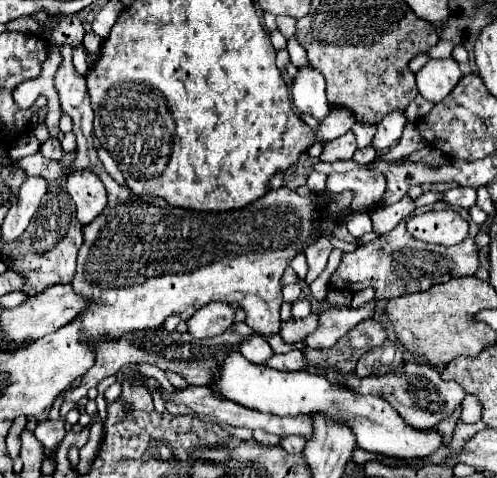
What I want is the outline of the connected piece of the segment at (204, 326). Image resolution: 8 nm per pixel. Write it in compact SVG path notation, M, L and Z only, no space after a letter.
M211 302L199 308L189 320L187 320L187 332L195 338L209 338L225 332L233 326L235 310L229 304Z

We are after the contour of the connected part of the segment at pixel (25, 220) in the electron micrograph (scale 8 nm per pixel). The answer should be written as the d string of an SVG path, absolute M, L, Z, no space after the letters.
M27 178L25 180L17 200L9 208L9 212L1 224L1 242L3 244L17 240L25 232L33 214L39 208L43 194L45 194L45 180L41 180L41 178Z

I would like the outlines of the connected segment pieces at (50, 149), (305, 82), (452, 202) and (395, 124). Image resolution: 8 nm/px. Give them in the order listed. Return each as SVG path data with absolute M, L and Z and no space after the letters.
M57 138L48 139L45 143L40 146L41 154L47 159L59 162L63 157L63 150L61 143Z
M311 66L297 72L297 78L293 82L291 100L297 108L297 112L313 116L319 122L331 112L331 106L325 96L325 80Z
M451 188L443 192L441 202L449 204L449 206L461 206L461 208L469 208L473 206L477 200L477 192L473 188Z
M391 112L389 116L385 116L385 120L381 124L377 124L377 134L371 142L371 146L381 152L391 148L393 144L397 144L397 140L401 138L403 126L405 126L405 112Z

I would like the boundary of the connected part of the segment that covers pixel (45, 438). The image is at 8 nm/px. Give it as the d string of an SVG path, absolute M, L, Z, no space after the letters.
M41 420L41 424L35 428L35 436L43 444L47 458L53 458L53 452L59 446L59 442L65 438L65 434L67 430L63 426L63 420L53 420L53 422Z

